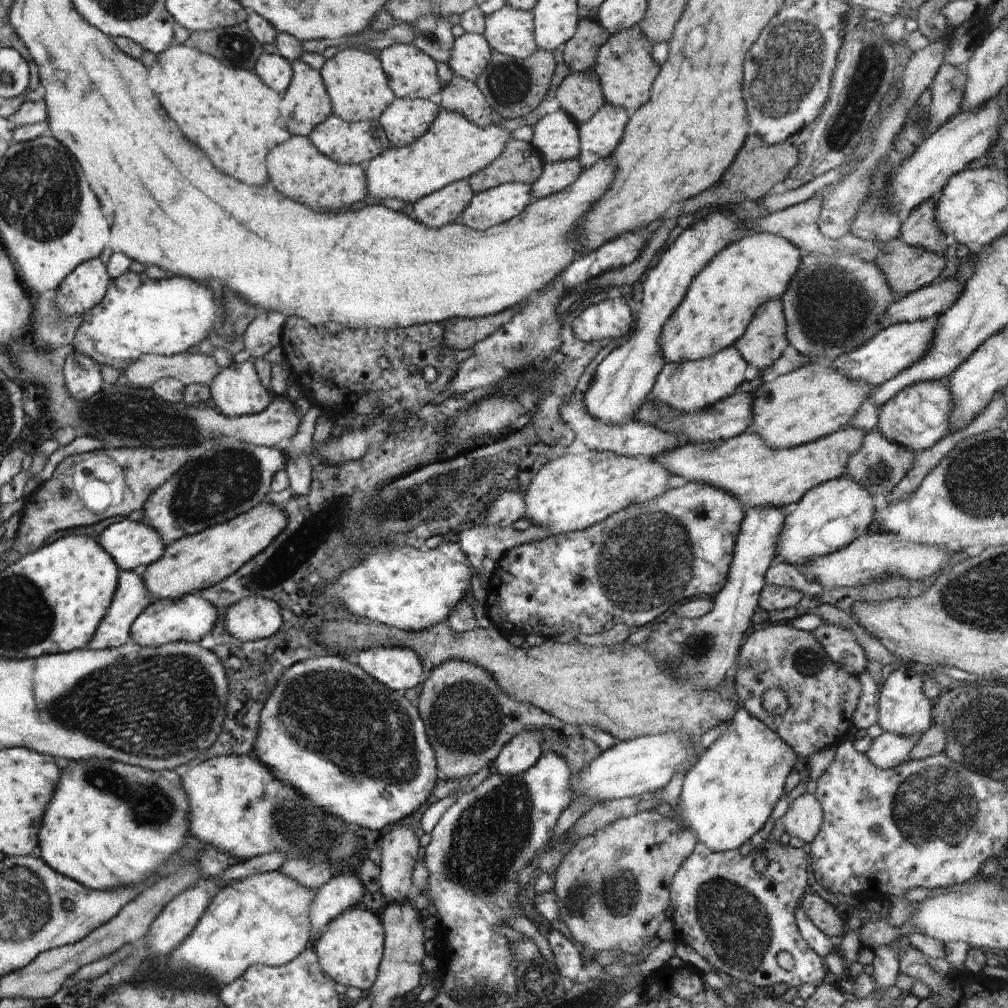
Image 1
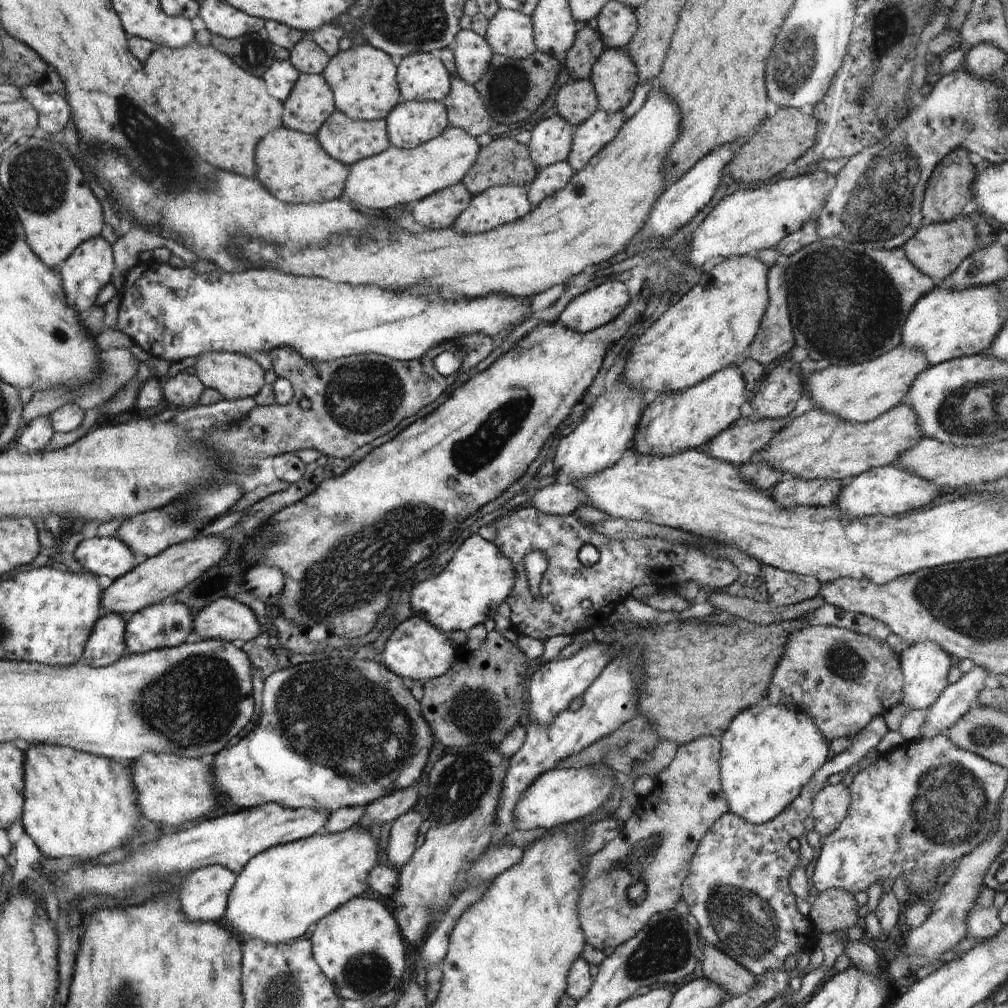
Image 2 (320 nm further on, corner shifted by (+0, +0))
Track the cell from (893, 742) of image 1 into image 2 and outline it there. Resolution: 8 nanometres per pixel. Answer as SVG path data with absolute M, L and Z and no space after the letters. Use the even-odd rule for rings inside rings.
M981 666L963 674L956 683L949 683L936 701L930 706L925 721L920 726L920 739L934 738L936 734L948 731L976 702L982 691L988 670Z

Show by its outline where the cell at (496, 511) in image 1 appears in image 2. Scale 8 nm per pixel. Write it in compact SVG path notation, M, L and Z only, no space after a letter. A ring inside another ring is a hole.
M550 484L538 490L529 506L552 515L572 515L580 506L586 505L588 500L584 500L584 492L576 488L574 484Z

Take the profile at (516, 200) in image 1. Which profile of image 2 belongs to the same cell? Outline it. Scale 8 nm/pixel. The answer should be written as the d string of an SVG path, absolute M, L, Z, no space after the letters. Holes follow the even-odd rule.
M508 184L474 195L468 208L454 222L452 230L461 234L479 234L520 219L534 208L527 190L526 187Z

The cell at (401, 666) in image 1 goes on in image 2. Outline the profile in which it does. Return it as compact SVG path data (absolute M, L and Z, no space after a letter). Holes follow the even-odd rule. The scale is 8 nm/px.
M409 617L401 622L388 636L388 642L380 653L384 666L400 678L410 678L417 683L443 676L456 658L456 650L450 644L450 634L440 632L436 626L419 617Z

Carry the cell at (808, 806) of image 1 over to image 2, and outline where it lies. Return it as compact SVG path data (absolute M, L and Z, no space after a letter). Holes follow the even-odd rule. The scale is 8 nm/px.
M827 784L813 797L809 817L814 820L814 831L822 838L829 836L848 816L850 790L842 784Z

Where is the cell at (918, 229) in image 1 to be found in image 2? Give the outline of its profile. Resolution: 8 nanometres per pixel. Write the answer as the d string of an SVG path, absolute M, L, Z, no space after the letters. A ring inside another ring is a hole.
M964 148L952 150L945 158L936 164L932 172L921 205L923 223L938 224L940 222L952 222L962 215L962 209L972 199L972 180L974 180L974 165L970 161L969 152Z

